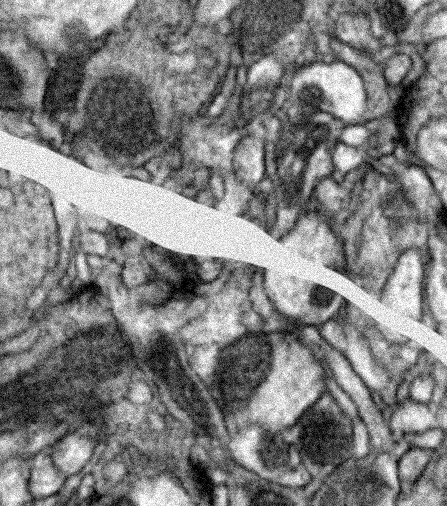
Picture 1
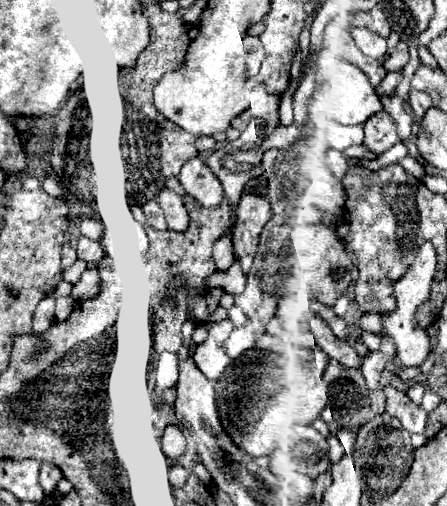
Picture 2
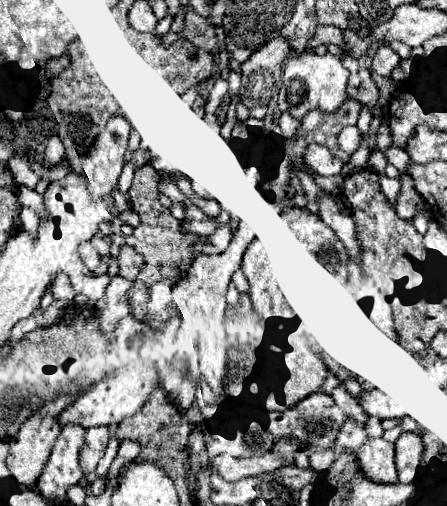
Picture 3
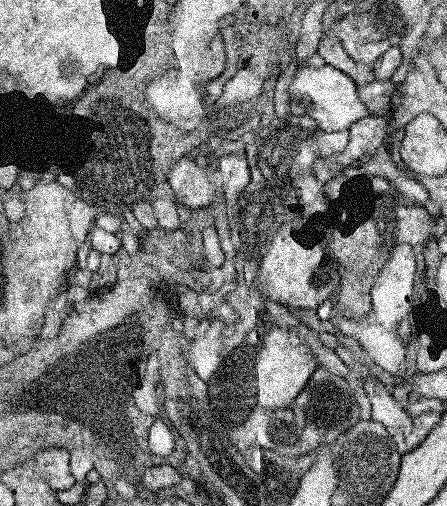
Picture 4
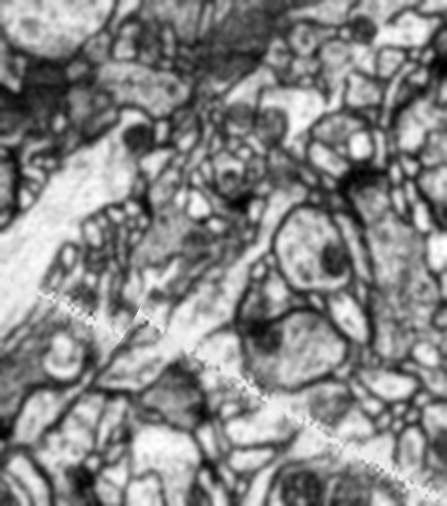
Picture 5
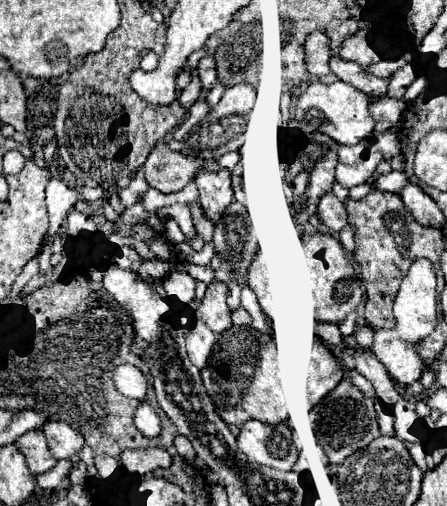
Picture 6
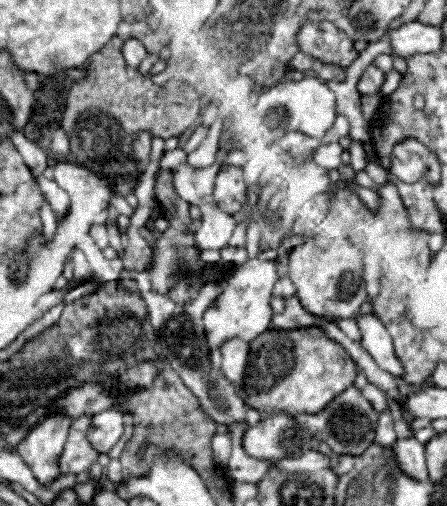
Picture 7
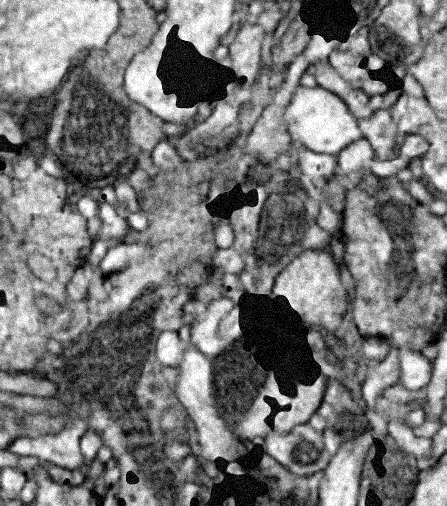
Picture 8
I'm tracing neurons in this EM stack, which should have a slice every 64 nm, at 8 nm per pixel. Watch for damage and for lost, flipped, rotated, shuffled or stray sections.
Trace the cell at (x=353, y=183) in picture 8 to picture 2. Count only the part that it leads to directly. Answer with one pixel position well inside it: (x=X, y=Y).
(x=356, y=152)

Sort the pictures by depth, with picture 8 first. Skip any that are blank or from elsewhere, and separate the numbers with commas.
8, 2, 4, 6, 1, 7, 3, 5

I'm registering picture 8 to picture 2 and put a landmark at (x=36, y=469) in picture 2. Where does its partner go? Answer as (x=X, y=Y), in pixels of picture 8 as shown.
(x=77, y=439)

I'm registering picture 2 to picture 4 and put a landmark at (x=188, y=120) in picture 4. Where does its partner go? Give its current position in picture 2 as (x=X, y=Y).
(x=201, y=122)

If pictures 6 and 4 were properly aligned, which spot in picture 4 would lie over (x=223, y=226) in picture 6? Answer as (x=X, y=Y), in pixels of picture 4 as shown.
(x=239, y=207)

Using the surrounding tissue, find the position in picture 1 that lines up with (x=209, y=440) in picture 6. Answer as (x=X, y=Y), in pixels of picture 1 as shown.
(x=211, y=443)

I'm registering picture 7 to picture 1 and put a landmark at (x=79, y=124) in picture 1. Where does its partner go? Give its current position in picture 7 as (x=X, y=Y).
(x=61, y=151)

